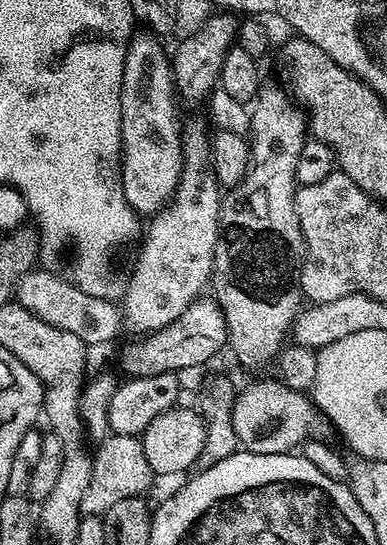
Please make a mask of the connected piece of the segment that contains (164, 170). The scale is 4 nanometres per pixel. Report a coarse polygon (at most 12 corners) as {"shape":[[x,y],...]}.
{"shape":[[158,37],[127,44],[123,198],[140,216],[183,174],[172,59]]}

